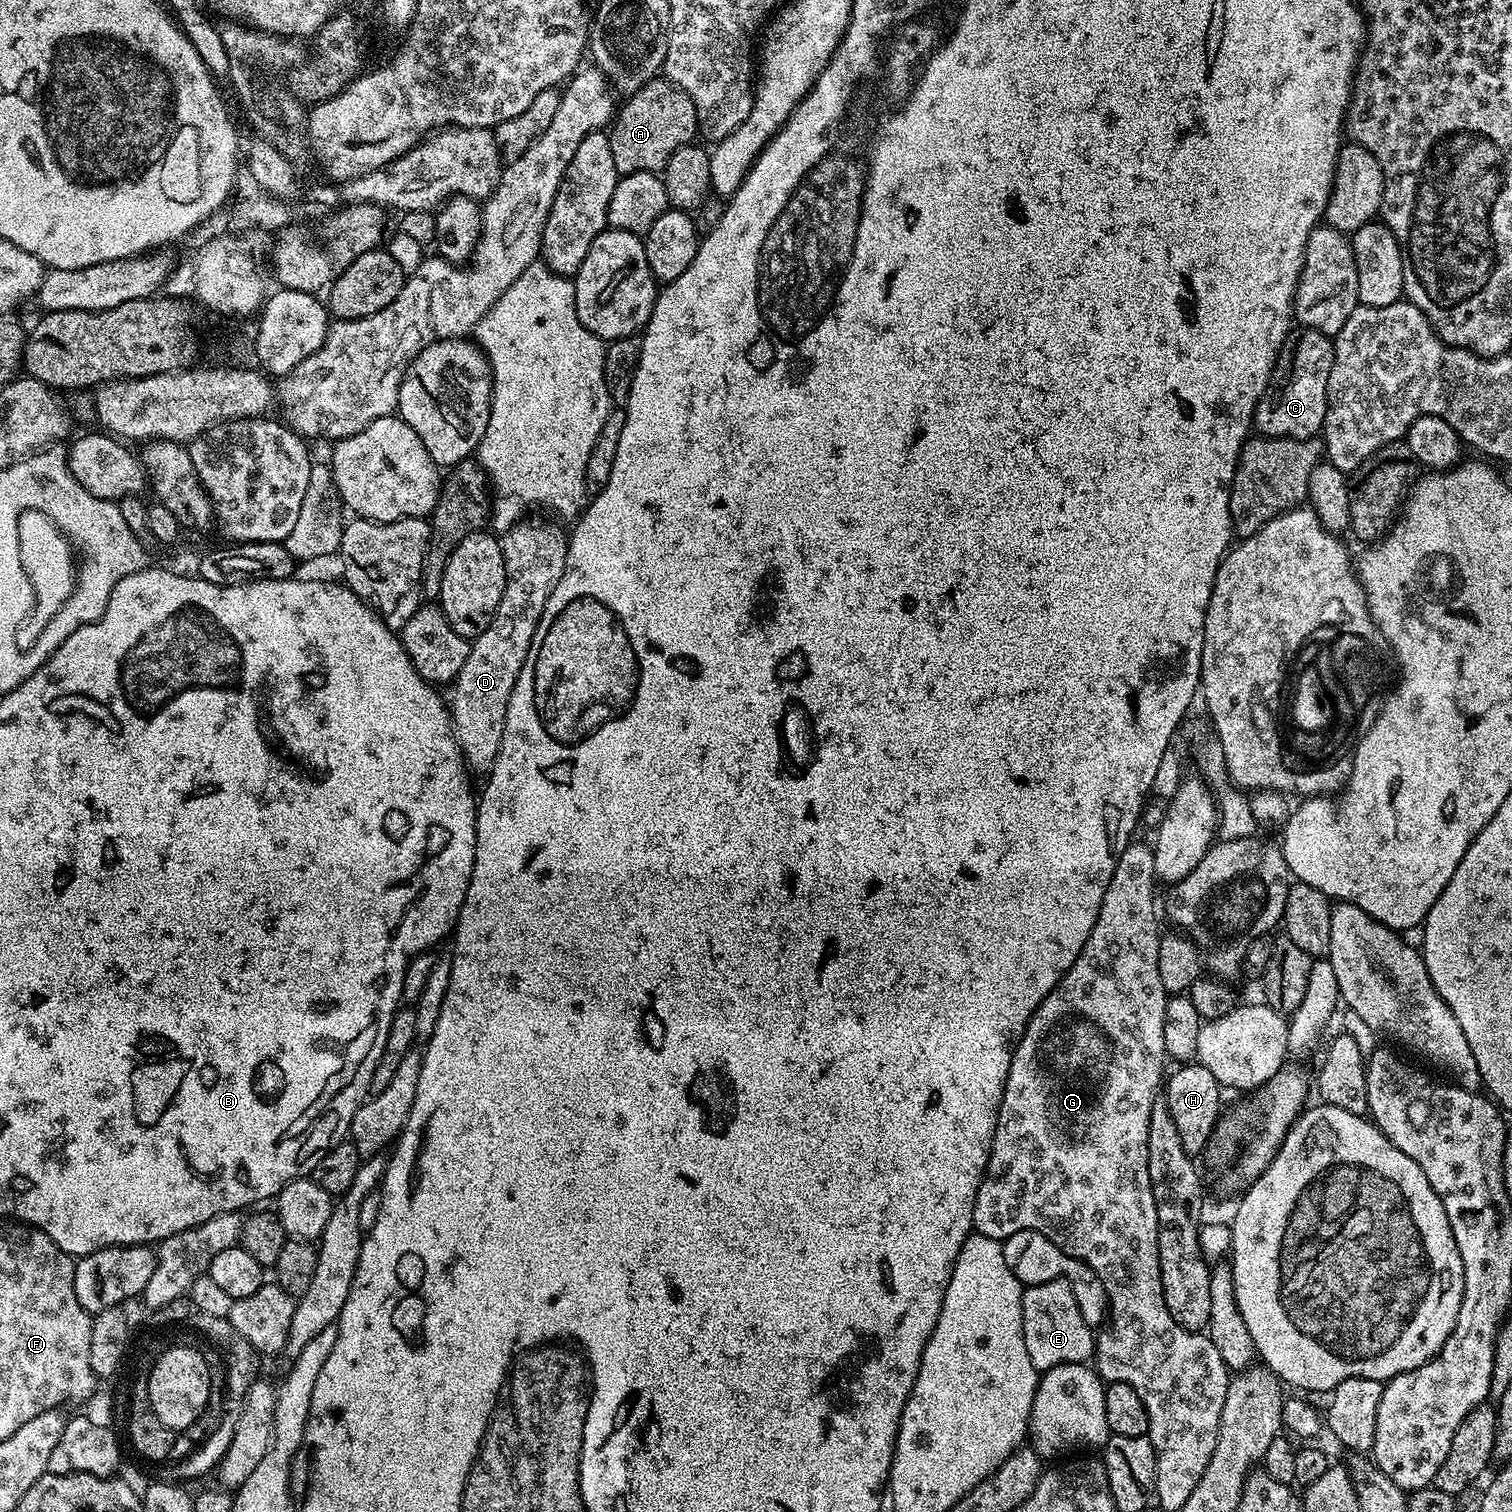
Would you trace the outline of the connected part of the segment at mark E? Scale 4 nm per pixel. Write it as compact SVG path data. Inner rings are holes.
M1061 1278L1025 1287L1022 1298L1022 1334L1026 1342L1026 1354L1030 1354L1030 1362L1034 1362L1040 1374L1059 1364L1083 1364L1094 1356L1093 1329L1082 1320L1070 1282Z

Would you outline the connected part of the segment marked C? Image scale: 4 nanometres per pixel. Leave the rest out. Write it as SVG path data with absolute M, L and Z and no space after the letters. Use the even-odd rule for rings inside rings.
M1296 326L1288 333L1287 343L1292 344L1292 373L1284 381L1273 383L1258 402L1254 417L1254 428L1262 436L1285 436L1310 440L1321 435L1326 410L1328 409L1328 375L1334 362L1333 337L1322 334L1313 328Z

